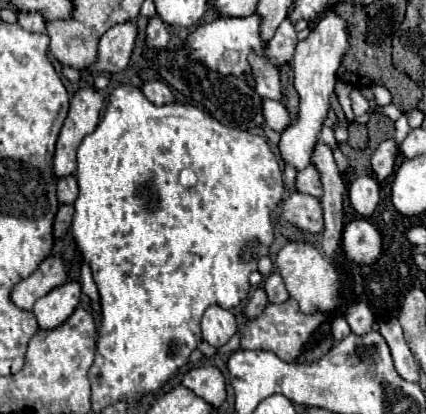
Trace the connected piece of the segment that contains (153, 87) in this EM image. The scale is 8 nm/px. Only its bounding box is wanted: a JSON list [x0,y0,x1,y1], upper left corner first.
[140,81,174,105]

